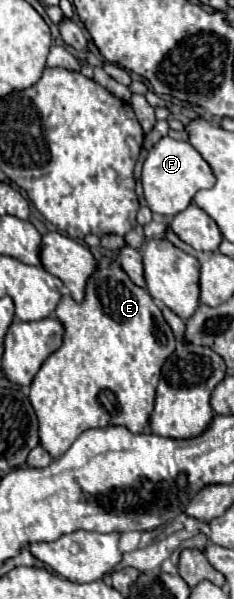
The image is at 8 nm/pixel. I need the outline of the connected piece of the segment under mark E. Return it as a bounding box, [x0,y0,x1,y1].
[29,257,175,459]

